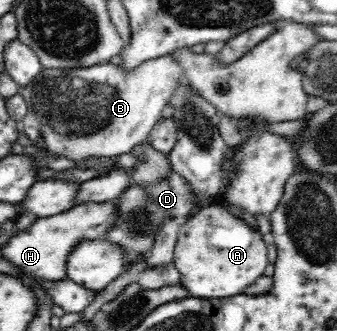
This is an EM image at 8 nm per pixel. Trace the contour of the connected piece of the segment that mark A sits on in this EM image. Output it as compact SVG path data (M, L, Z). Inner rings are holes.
M209 202L182 222L178 229L173 262L179 273L179 283L195 298L225 298L244 294L244 289L248 285L252 285L260 275L264 275L264 269L269 264L267 245L268 239L243 219L230 213L227 208Z

